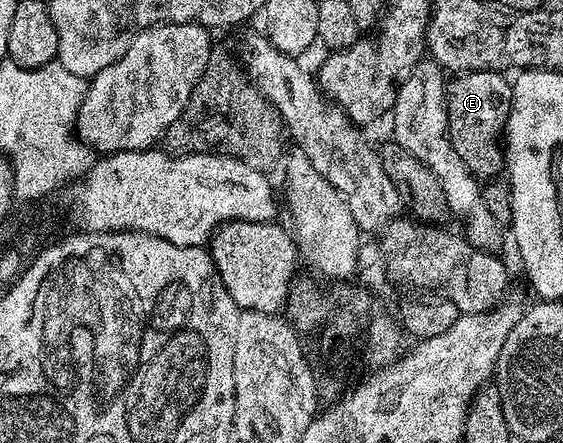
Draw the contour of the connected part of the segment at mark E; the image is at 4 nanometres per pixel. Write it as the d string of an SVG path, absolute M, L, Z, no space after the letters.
M482 69L476 73L460 73L452 76L446 82L445 92L447 95L447 127L453 147L457 147L457 155L465 159L465 167L480 182L487 183L498 178L505 169L505 149L501 142L505 137L507 128L507 116L511 110L511 86L510 80L506 81L504 74L499 71Z

